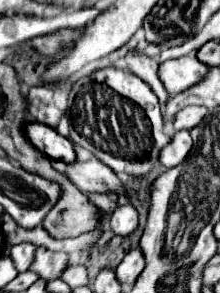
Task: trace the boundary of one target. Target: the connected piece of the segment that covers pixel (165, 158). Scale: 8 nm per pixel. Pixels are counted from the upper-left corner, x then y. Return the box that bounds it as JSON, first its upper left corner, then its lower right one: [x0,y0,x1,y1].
[161,131,193,167]

